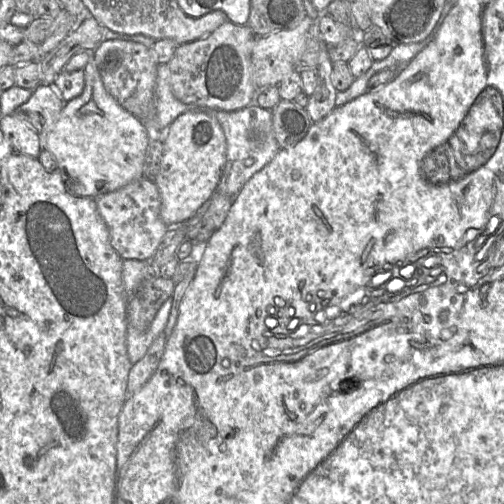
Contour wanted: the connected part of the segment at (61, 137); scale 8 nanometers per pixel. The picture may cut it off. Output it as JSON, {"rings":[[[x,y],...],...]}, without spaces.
{"rings":[[[93,52],[85,66],[85,86],[80,96],[65,105],[61,114],[45,137],[41,138],[41,150],[49,150],[54,156],[58,171],[67,190],[76,196],[97,197],[115,191],[143,176],[144,160],[149,143],[149,131],[137,117],[127,112],[110,95],[101,79]]]}

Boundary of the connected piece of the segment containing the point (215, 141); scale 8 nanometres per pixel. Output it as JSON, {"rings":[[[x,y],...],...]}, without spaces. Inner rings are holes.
{"rings":[[[206,113],[179,115],[164,132],[163,155],[155,178],[161,197],[160,216],[170,228],[182,225],[215,193],[227,157],[227,142],[220,123]]]}

